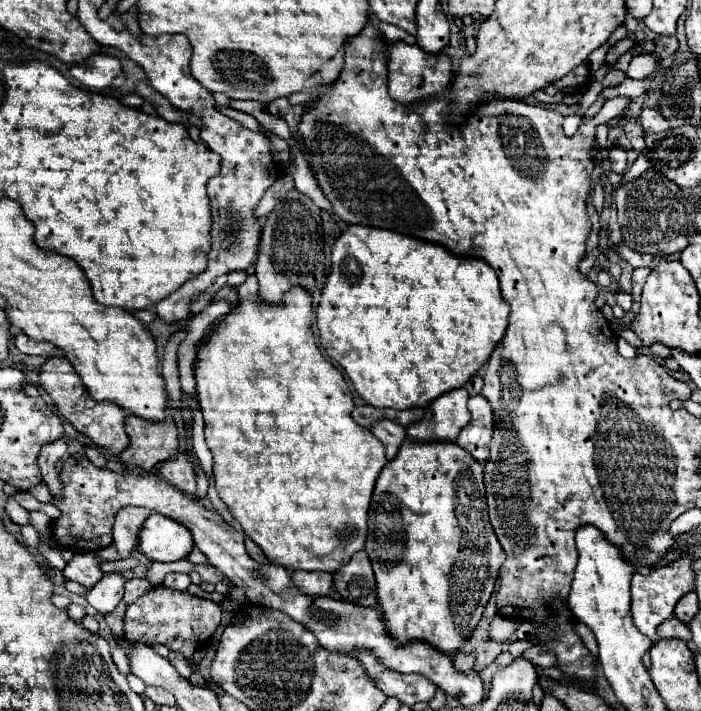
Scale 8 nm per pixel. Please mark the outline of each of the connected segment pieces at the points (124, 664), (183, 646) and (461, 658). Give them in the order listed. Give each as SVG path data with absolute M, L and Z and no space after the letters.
M114 649L112 651L112 659L114 659L114 663L116 663L116 667L118 667L118 671L122 673L122 675L128 675L130 673L130 665L128 665L128 655L122 651L122 649Z
M158 585L152 591L138 597L132 605L128 605L126 639L132 643L140 641L148 645L162 643L170 651L178 651L184 657L192 659L192 653L196 651L196 647L212 637L220 621L222 621L222 609L218 603L194 597L188 591L176 591L176 589Z
M458 652L454 655L454 666L459 672L466 672L473 668L476 655Z

